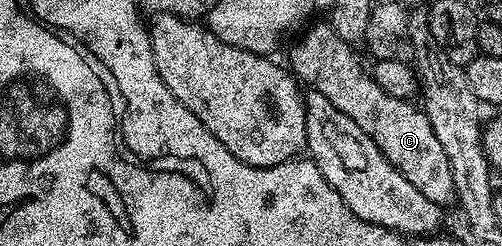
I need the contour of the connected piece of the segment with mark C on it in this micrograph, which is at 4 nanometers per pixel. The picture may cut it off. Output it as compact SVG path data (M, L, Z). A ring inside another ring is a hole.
M329 22L313 24L291 46L289 71L307 89L324 94L324 98L328 98L328 102L332 102L340 114L348 114L348 118L352 118L352 122L356 122L356 126L360 126L360 130L364 130L364 134L368 134L368 138L380 146L384 158L388 158L388 162L392 162L392 166L396 166L396 170L400 170L400 174L404 174L404 178L408 178L408 182L412 182L420 194L439 206L453 201L456 195L452 166L425 111L421 107L413 108L415 105L411 101L392 98L392 94L385 92L374 81L373 75L366 73L365 76L357 54L350 49L353 48L351 41L340 38Z

